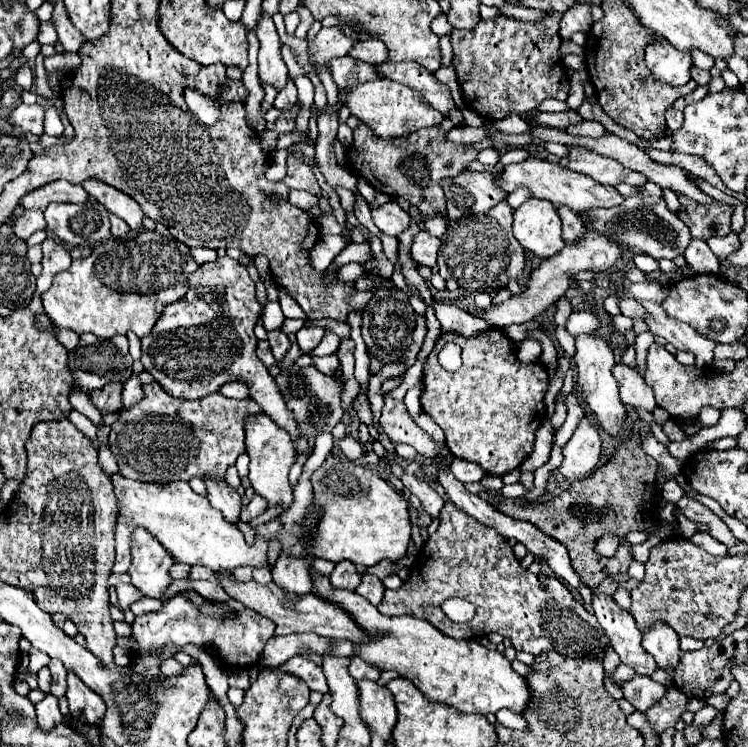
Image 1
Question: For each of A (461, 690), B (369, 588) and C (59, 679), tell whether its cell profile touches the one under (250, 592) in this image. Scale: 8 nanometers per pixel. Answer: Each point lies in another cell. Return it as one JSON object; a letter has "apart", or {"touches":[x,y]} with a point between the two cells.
{"A":{"touches":[346,612]},"B":"apart","C":"apart"}

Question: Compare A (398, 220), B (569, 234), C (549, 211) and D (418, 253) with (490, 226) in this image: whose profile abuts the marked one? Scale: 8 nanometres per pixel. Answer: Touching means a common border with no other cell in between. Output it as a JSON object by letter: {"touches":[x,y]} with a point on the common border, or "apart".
{"A":"apart","B":"apart","C":{"touches":[515,237]},"D":{"touches":[438,250]}}

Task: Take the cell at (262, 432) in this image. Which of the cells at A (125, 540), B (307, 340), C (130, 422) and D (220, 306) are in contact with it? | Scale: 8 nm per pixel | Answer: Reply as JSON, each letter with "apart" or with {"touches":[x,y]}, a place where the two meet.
{"A":{"touches":[293,500]},"B":"apart","C":{"touches":[245,428]},"D":{"touches":[278,426]}}

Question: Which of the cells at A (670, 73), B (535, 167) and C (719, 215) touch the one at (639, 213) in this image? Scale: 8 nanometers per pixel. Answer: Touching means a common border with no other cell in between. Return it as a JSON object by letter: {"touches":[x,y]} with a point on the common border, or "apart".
{"A":"apart","B":{"touches":[614,205]},"C":{"touches":[684,224]}}

